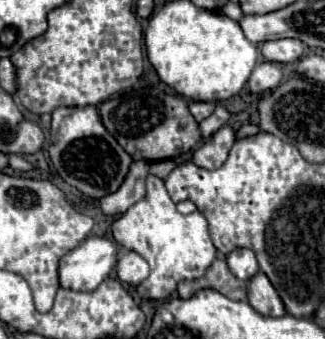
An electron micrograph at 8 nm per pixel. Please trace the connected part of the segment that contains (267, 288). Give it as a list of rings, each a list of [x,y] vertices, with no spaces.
[[[257,273],[249,281],[247,299],[249,299],[249,305],[253,305],[253,309],[257,309],[257,313],[261,313],[265,317],[281,317],[281,315],[285,315],[283,301],[277,295],[277,291],[273,289],[273,285],[267,281],[265,273]]]

